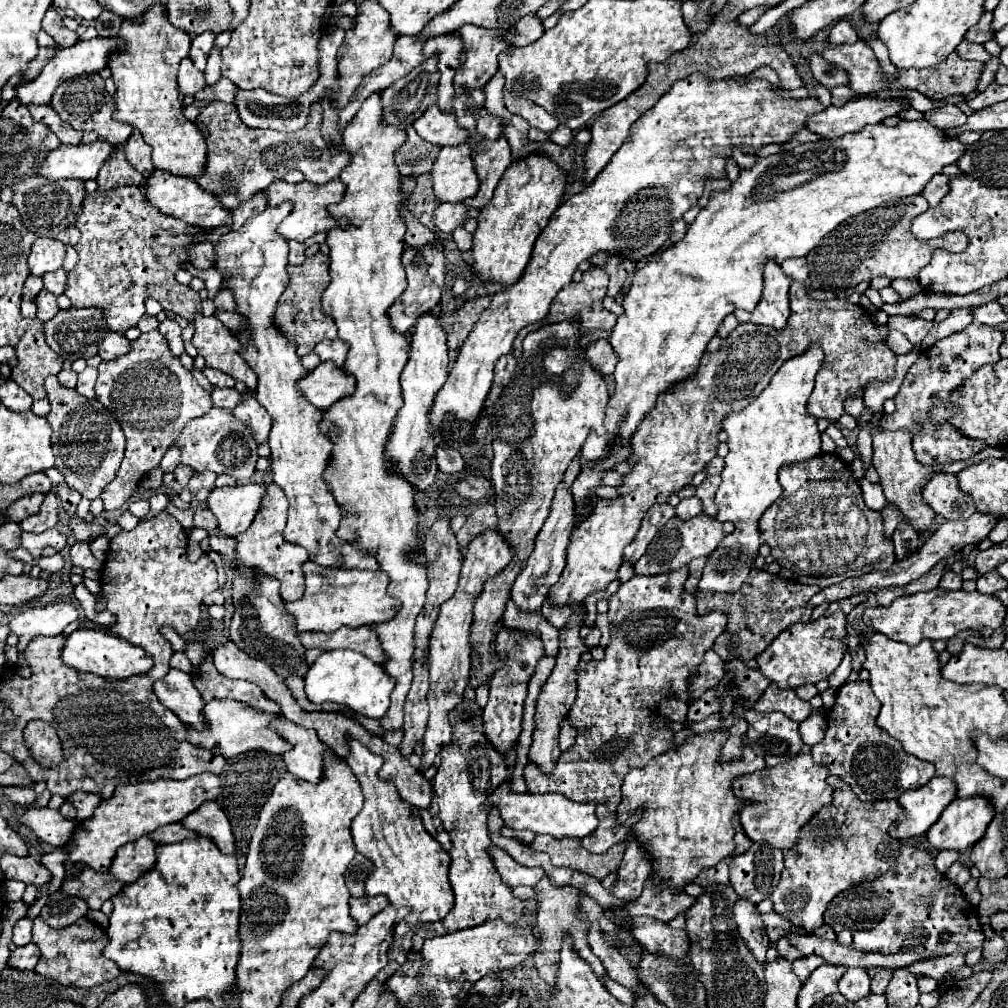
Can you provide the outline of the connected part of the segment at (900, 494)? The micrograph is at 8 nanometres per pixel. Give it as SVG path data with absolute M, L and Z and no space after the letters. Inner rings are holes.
M873 425L871 437L873 437L873 467L879 473L879 483L885 491L885 497L887 497L889 503L897 505L897 509L903 511L903 515L909 519L909 523L917 531L927 529L935 519L933 509L923 501L923 485L927 485L927 477L931 477L931 473L957 475L965 467L975 465L975 463L979 463L987 457L1003 457L1005 455L1005 447L985 447L983 451L979 451L969 461L955 461L955 463L947 463L947 465L939 465L939 467L925 467L925 465L919 465L919 461L915 459L915 453L913 453L913 447L911 447L911 431L907 431L907 429L881 431L879 425Z

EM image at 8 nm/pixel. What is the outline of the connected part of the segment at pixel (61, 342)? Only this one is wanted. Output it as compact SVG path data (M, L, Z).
M99 309L59 311L45 323L45 341L67 361L89 359L97 355L99 341L105 337L107 323Z

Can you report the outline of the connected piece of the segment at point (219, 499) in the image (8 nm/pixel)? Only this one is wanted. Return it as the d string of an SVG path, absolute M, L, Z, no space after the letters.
M257 483L241 487L221 487L213 489L207 499L207 507L217 517L219 531L229 537L235 537L249 529L265 493L267 489Z

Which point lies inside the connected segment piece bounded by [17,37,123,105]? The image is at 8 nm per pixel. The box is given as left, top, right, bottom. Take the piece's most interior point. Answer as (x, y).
(85, 57)

